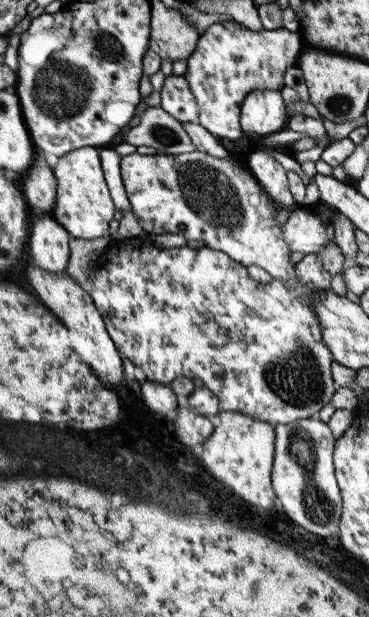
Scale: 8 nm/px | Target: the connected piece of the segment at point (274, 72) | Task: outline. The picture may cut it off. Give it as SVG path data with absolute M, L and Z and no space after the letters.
M231 22L211 25L200 34L196 48L186 59L187 69L184 73L199 108L198 123L216 138L237 140L245 135L240 126L240 113L246 95L253 90L270 89L280 91L285 86L283 72L287 67L297 66L298 57L304 46L302 32L291 32L283 28L253 31L239 25L239 23L234 24Z

